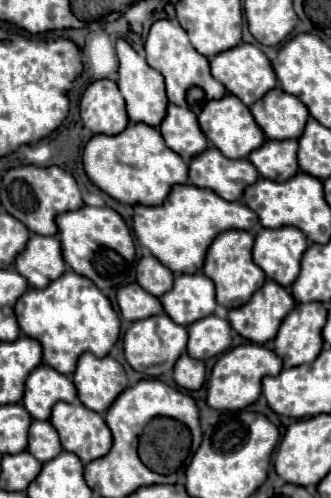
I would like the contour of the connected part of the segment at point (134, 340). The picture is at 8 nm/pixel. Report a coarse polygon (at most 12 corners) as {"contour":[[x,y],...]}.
{"contour":[[170,316],[126,330],[134,370],[160,376],[186,352],[188,330]]}

